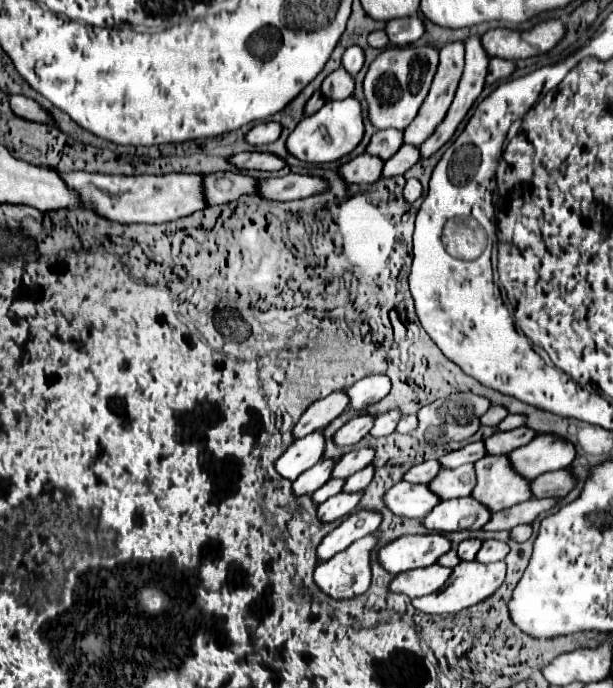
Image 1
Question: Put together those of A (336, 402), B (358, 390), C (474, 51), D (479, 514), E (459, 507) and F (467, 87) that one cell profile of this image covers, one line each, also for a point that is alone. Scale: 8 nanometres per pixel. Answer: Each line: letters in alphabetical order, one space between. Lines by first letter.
A
B
C F
D E

